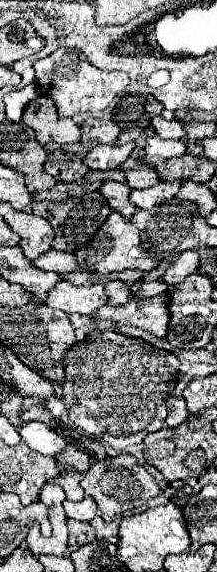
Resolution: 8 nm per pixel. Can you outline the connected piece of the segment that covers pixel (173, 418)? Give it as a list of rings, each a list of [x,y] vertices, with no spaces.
[[[169,398],[167,400],[167,404],[169,404],[169,416],[167,416],[167,426],[169,428],[175,428],[175,426],[179,426],[179,424],[183,424],[185,420],[187,420],[187,416],[189,416],[189,412],[187,412],[187,406],[185,406],[185,400],[183,398]]]

